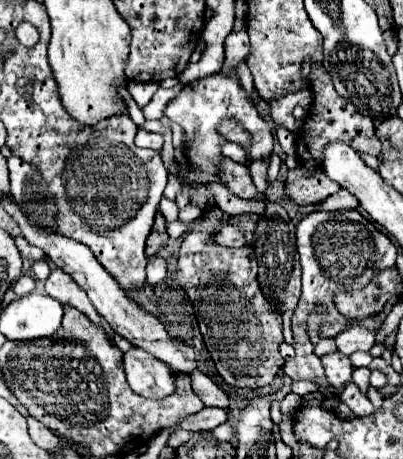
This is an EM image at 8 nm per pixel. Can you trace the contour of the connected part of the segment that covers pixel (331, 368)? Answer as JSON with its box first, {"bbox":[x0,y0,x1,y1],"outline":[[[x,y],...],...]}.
{"bbox":[321,352,351,394],"outline":[[[333,352],[321,358],[321,364],[325,368],[325,376],[327,376],[327,384],[331,388],[331,392],[339,394],[343,392],[343,388],[351,382],[351,362],[347,356],[343,356],[341,352]]]}

